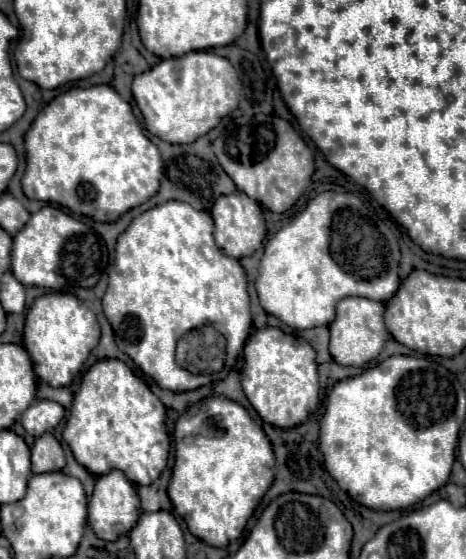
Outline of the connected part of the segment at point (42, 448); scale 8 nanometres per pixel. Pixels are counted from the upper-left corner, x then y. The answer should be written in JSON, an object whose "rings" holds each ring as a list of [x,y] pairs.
{"rings":[[[52,433],[36,439],[32,447],[32,473],[52,473],[66,465],[62,445]]]}

